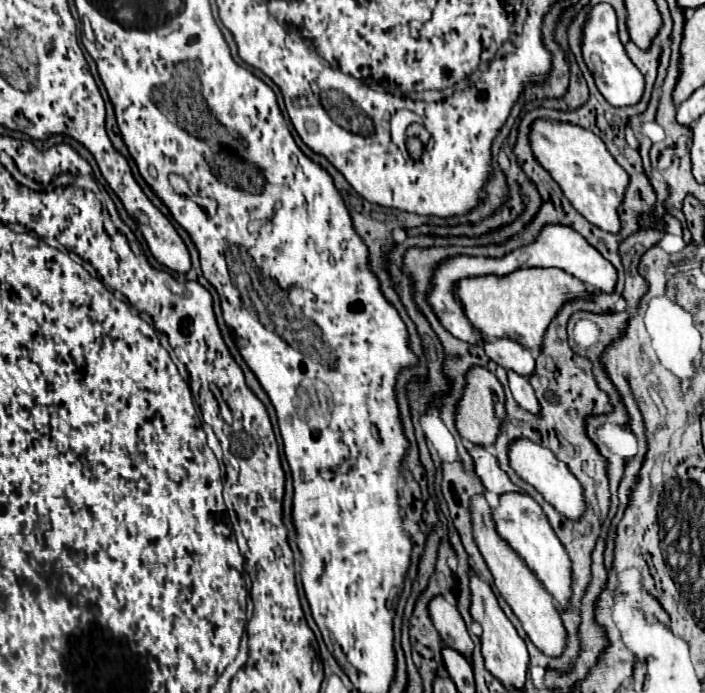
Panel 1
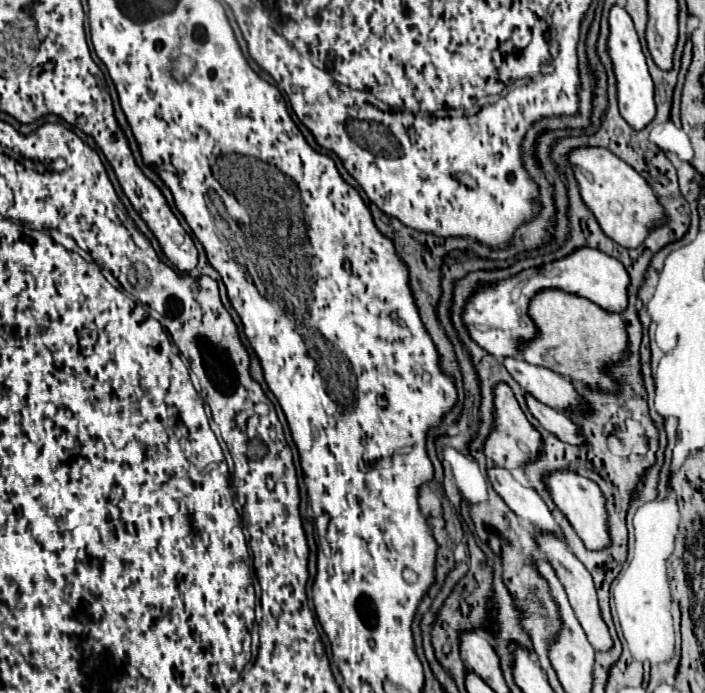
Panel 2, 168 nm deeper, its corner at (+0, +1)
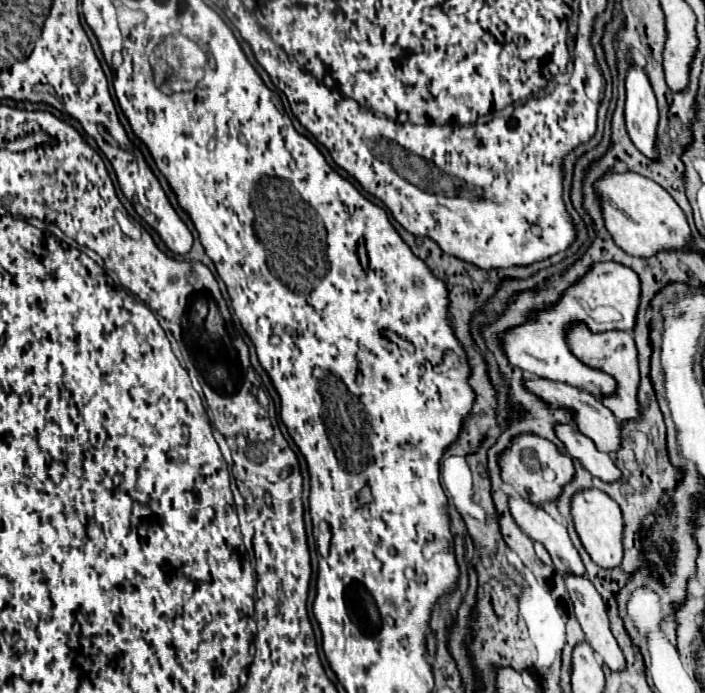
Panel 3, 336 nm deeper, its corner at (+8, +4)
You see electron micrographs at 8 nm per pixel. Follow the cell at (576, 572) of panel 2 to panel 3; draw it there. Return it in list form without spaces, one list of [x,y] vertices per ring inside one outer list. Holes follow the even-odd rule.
[[[564,577],[572,597],[576,617],[590,647],[604,659],[612,671],[626,669],[626,657],[618,647],[608,621],[608,609],[596,587],[586,577]]]

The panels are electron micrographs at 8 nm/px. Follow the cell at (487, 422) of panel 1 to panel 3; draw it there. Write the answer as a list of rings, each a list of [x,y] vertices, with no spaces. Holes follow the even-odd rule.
[[[530,433],[518,435],[514,439],[512,447],[502,453],[500,467],[502,467],[504,483],[512,485],[520,493],[520,497],[534,503],[536,507],[554,503],[560,497],[562,489],[574,479],[576,473],[570,455],[562,455],[554,443]]]

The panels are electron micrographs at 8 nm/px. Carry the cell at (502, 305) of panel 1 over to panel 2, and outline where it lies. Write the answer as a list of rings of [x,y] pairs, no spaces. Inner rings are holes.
[[[560,288],[538,290],[528,304],[528,316],[536,326],[532,340],[520,340],[520,356],[536,366],[550,368],[572,380],[616,392],[616,382],[604,374],[604,366],[616,362],[624,354],[626,326],[620,314],[600,308],[588,298],[564,292]]]

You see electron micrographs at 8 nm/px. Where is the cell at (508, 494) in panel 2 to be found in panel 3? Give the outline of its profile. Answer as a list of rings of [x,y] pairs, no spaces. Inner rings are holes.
[[[514,497],[510,499],[510,513],[528,537],[542,543],[548,549],[558,573],[586,575],[586,567],[566,527],[556,523],[544,509],[536,509],[534,505],[528,505],[528,501]]]

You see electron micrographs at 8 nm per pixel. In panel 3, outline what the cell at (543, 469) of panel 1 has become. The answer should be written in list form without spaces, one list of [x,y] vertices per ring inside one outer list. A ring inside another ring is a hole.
[[[588,489],[582,493],[576,493],[572,499],[572,517],[576,531],[590,553],[592,561],[604,569],[614,569],[620,567],[622,557],[624,557],[624,547],[622,547],[622,537],[624,537],[624,519],[622,519],[622,509],[620,505],[610,499],[606,493],[598,489]]]

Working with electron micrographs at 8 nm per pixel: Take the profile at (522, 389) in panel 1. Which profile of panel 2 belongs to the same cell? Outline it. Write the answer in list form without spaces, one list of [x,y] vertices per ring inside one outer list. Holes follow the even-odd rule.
[[[528,392],[524,394],[524,400],[526,400],[526,404],[528,404],[530,414],[532,414],[548,432],[552,432],[554,436],[558,436],[560,440],[564,440],[564,442],[568,442],[568,444],[570,444],[570,442],[572,442],[572,444],[580,444],[580,440],[582,440],[580,432],[576,432],[576,426],[574,426],[562,412],[550,408],[550,406],[546,406],[546,404],[542,404],[542,402],[536,400],[534,396],[530,396]]]

